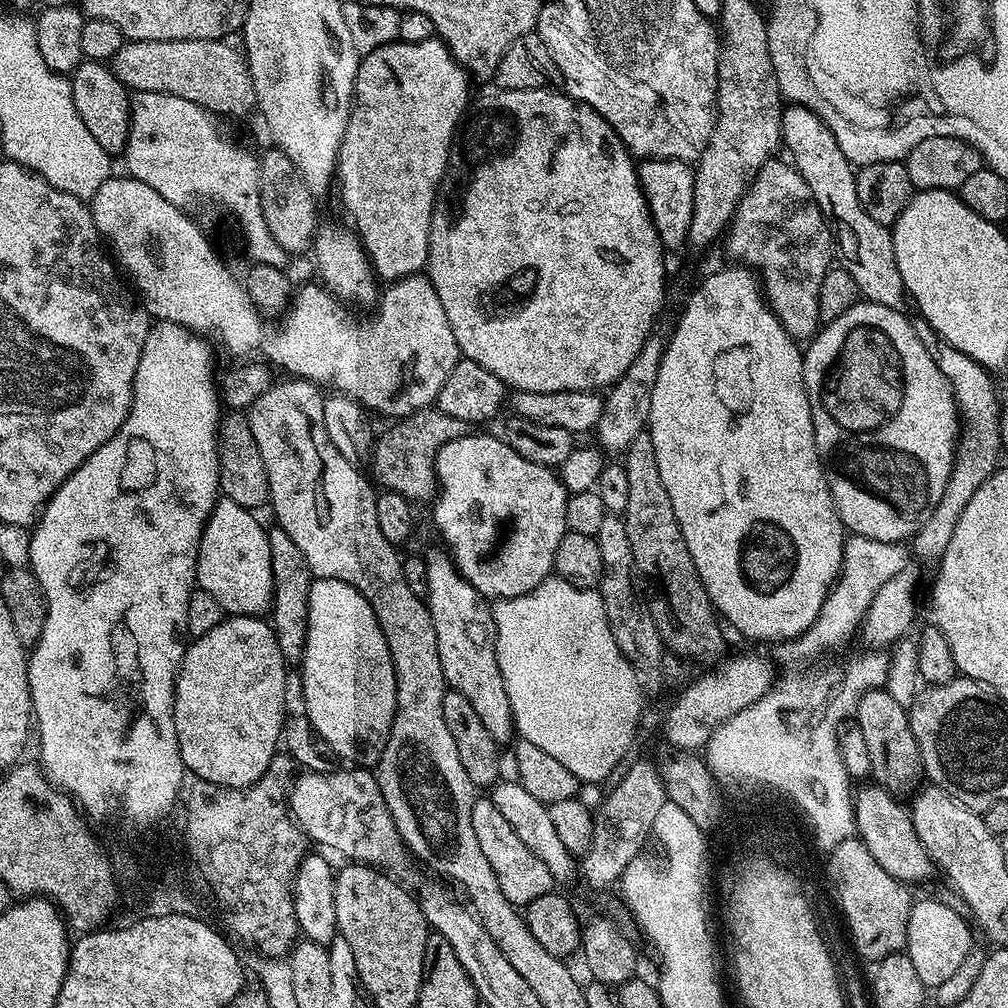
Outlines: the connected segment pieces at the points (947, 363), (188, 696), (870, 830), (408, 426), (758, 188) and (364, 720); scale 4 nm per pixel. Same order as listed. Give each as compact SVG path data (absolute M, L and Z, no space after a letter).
M923 318L915 321L916 333L926 350L931 352L938 370L952 386L952 397L956 400L958 420L962 427L956 442L956 457L952 459L952 473L946 482L946 490L942 490L942 498L938 506L934 506L934 514L926 518L920 531L910 541L910 552L920 560L939 561L944 555L946 546L950 546L950 538L954 538L954 526L958 526L958 518L962 518L962 510L966 510L966 502L974 498L974 490L990 478L1001 463L1000 451L1000 413L1002 405L996 397L996 384L992 381L993 373L984 368L962 350L954 350L954 346L945 344L936 335L935 330Z
M229 615L218 626L214 626L214 630L210 630L210 634L195 637L184 649L180 673L176 676L176 701L174 702L174 730L178 734L178 750L182 754L185 769L199 779L214 782L218 786L226 786L227 788L245 788L258 778L262 778L262 774L266 774L266 766L270 766L270 762L277 756L278 749L282 744L282 733L286 719L284 691L288 688L287 671L289 672L289 669L282 658L282 650L278 650L274 630L267 619L258 616Z
M879 786L864 788L855 793L856 830L859 839L864 841L866 850L874 854L874 862L886 870L905 886L920 884L928 880L934 872L934 863L930 854L924 849L922 842L912 825L912 813L907 807L900 805L901 801L892 793Z
M435 406L418 410L414 414L397 419L393 428L375 437L370 453L370 476L381 489L402 494L407 500L431 501L438 491L436 482L436 451L454 438L469 435L470 425Z
M778 159L765 161L752 177L747 191L736 205L736 211L727 226L722 243L724 242L724 248L732 259L729 261L758 270L762 293L769 308L778 318L778 322L782 322L784 329L792 335L793 340L804 342L815 336L822 324L818 314L818 290L822 290L822 278L834 264L834 241L832 230L800 173L791 163L783 164Z
M313 579L308 637L298 671L300 688L304 691L303 715L307 716L316 733L329 744L333 754L341 761L348 760L344 762L352 766L375 765L386 746L396 713L396 679L390 650L378 626L378 618L370 602L366 602L366 598L362 598L354 586L337 580Z

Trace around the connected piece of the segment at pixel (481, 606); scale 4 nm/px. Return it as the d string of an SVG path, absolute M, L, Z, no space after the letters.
M447 551L427 553L426 567L423 569L426 574L426 586L428 594L426 603L430 610L430 618L434 622L434 634L438 638L438 658L442 662L442 674L444 675L444 683L451 691L462 694L466 698L470 698L470 706L474 706L475 712L478 714L482 726L486 726L486 730L490 730L490 738L494 738L497 744L507 745L508 739L511 741L514 736L514 725L512 722L512 711L510 710L510 698L506 698L506 682L502 682L502 670L498 670L498 658L496 657L496 627L494 626L494 618L492 617L492 604L482 594L478 594L478 590L474 590L474 586L470 586L470 582L466 582L466 578L456 568L456 564L452 561L452 557Z

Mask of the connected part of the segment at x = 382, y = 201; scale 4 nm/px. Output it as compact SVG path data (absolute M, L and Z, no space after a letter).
M433 38L426 42L393 42L382 46L373 52L363 53L360 65L356 71L356 91L352 102L352 113L348 115L348 125L344 141L340 147L340 158L336 161L338 173L338 188L340 184L340 200L352 219L351 227L360 237L368 261L372 263L372 270L384 282L405 280L407 276L415 276L425 271L428 263L428 243L430 242L430 222L432 221L432 206L436 203L438 189L445 179L448 170L448 154L452 151L452 142L456 129L469 107L468 83L470 77L460 63L450 54L443 40Z

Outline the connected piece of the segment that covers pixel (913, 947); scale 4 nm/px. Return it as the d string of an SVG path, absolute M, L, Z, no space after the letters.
M943 899L920 900L913 903L910 918L906 926L906 955L914 962L918 978L922 978L925 989L935 990L948 981L962 966L966 954L974 951L972 932L968 929L969 921L959 916Z

